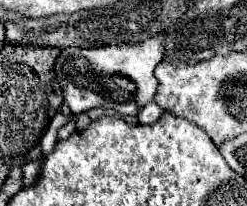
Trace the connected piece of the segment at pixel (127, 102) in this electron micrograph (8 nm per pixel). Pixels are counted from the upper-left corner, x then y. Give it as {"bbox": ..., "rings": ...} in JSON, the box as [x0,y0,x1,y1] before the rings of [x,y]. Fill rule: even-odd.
{"bbox":[54,33,164,115],"rings":[[[158,33],[152,39],[138,43],[138,45],[106,45],[106,47],[98,47],[98,49],[64,49],[60,53],[60,57],[56,59],[54,71],[58,77],[58,83],[64,89],[64,101],[70,107],[70,111],[74,115],[80,115],[88,109],[94,107],[106,107],[106,109],[114,109],[120,115],[138,115],[138,111],[154,101],[156,89],[158,89],[158,79],[154,77],[154,67],[158,65],[158,61],[162,61],[164,55],[164,37]]]}

